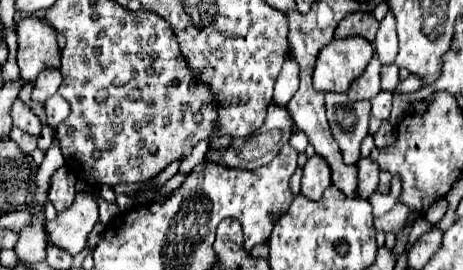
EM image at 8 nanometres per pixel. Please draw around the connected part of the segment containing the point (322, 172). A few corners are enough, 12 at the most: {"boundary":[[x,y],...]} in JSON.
{"boundary":[[318,154],[302,168],[302,194],[320,200],[330,168]]}

